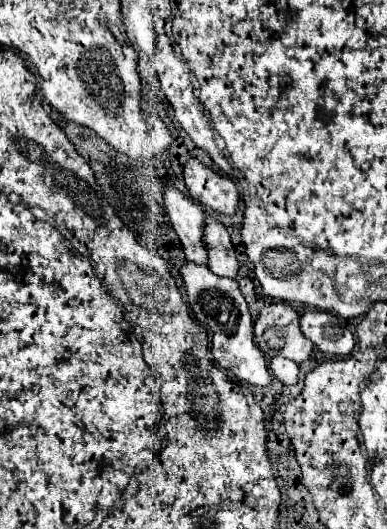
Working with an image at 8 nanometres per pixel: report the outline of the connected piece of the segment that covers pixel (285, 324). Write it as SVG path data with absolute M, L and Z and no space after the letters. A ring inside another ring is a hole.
M271 302L261 308L253 324L255 342L263 352L285 354L301 364L313 352L313 344L299 330L299 314L287 302Z

